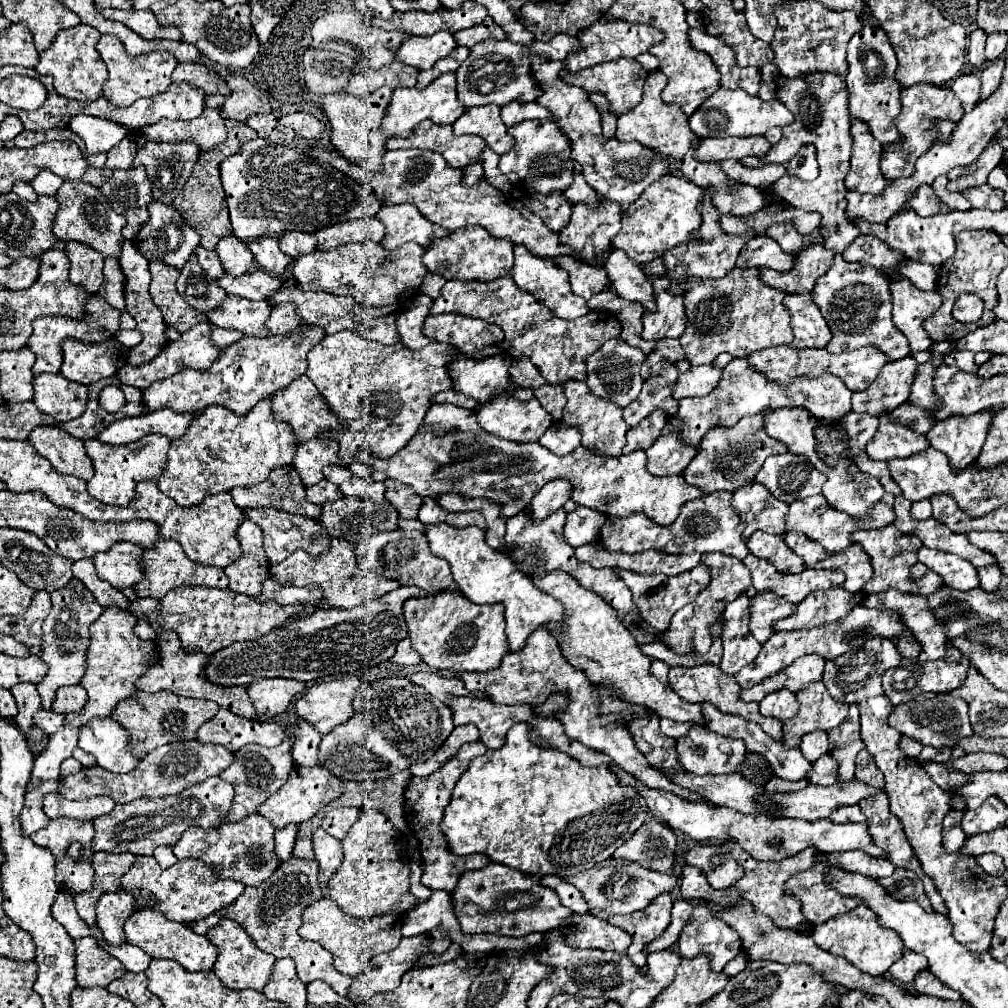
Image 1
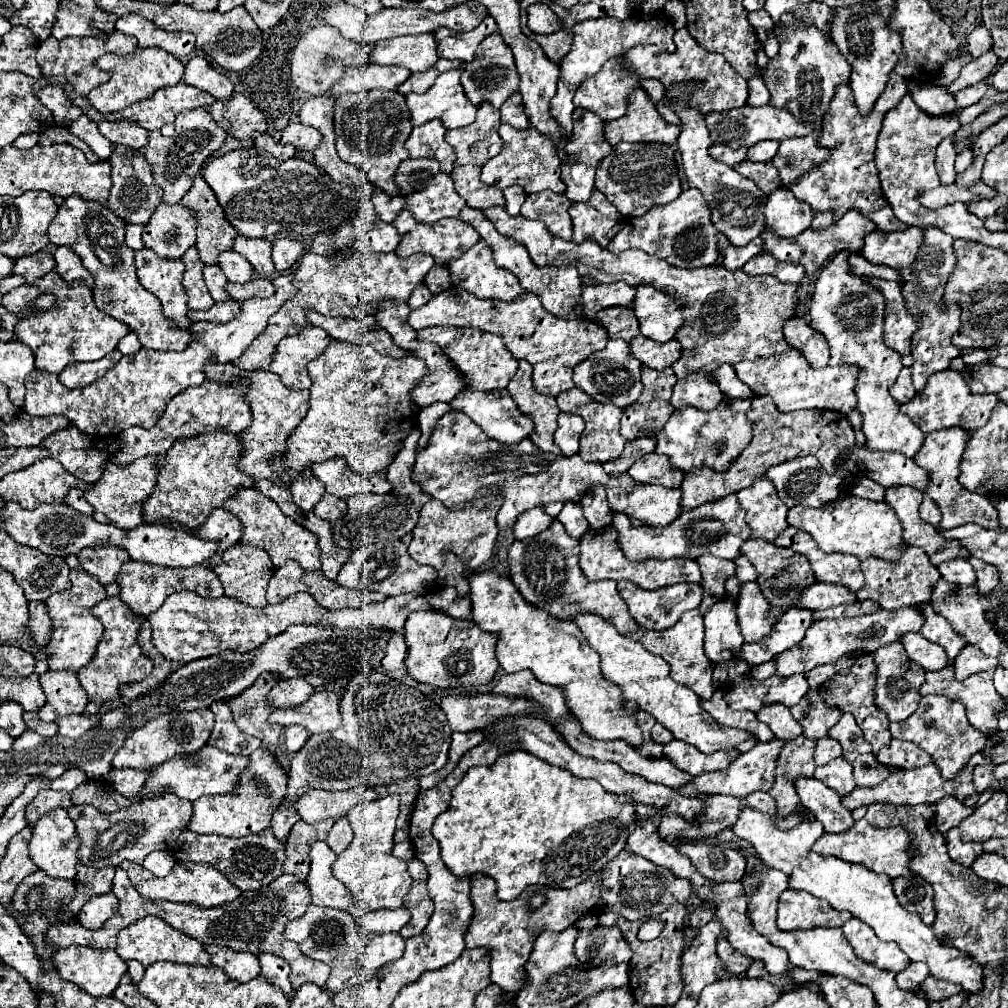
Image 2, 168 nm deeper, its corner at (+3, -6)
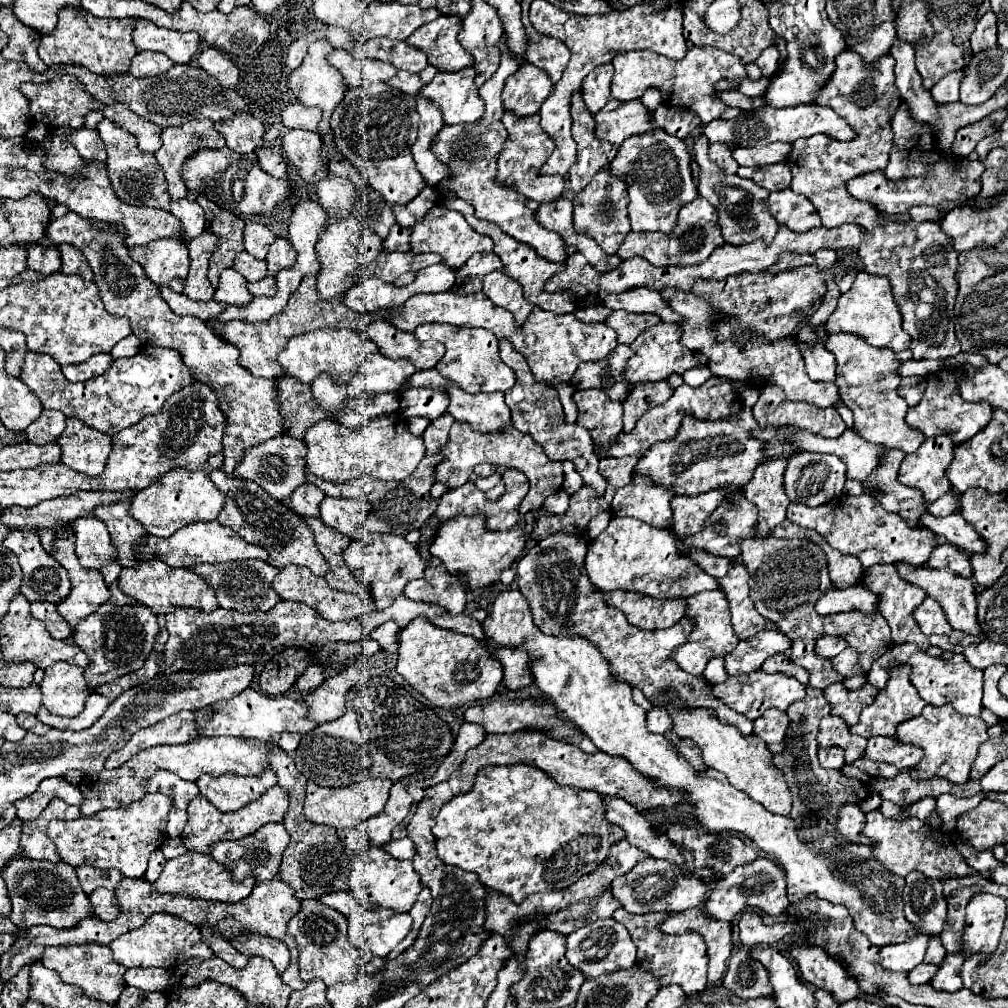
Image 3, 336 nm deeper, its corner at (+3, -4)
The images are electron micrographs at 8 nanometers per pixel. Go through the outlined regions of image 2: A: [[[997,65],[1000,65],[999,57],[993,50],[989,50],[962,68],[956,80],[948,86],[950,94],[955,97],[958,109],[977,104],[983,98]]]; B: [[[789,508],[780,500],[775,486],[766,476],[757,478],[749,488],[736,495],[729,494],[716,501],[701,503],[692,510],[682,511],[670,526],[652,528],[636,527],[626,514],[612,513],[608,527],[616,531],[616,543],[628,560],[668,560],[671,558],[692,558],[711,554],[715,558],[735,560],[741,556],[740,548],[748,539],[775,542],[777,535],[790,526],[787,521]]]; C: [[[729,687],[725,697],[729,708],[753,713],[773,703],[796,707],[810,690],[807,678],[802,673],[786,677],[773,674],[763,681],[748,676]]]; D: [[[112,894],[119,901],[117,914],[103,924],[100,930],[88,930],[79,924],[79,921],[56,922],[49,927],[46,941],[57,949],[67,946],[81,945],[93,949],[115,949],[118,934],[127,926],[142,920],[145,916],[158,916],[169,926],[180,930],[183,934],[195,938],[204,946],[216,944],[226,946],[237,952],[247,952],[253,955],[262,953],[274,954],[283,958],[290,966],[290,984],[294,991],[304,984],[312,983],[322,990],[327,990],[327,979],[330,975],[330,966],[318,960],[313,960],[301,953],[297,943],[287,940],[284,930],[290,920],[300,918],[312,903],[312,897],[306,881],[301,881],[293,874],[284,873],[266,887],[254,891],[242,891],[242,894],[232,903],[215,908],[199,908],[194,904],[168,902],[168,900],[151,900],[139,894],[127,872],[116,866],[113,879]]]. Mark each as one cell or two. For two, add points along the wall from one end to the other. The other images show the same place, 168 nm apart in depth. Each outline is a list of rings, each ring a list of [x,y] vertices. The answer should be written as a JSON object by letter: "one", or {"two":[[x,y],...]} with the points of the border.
{"A":{"two":[[988,81],[981,80],[953,94]]},"B":{"two":[[736,495],[737,502],[745,513],[750,538]]},"C":"one","D":"one"}

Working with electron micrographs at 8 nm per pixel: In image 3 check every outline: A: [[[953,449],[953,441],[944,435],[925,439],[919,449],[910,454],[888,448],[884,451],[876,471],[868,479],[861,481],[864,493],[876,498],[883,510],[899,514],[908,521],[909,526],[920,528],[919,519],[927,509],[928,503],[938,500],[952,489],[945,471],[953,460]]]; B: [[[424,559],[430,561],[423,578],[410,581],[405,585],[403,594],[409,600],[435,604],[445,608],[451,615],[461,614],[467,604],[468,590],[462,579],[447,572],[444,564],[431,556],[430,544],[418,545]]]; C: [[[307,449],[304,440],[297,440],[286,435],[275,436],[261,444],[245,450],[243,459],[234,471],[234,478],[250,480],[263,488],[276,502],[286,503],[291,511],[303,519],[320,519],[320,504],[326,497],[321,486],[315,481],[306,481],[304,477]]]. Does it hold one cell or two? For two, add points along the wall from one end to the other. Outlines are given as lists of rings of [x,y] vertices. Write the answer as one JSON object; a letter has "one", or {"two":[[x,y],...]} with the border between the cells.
{"A":{"two":[[906,454],[900,462],[897,478],[905,486],[918,489],[927,503]]},"B":"one","C":{"two":[[305,480],[288,496],[285,502]]}}

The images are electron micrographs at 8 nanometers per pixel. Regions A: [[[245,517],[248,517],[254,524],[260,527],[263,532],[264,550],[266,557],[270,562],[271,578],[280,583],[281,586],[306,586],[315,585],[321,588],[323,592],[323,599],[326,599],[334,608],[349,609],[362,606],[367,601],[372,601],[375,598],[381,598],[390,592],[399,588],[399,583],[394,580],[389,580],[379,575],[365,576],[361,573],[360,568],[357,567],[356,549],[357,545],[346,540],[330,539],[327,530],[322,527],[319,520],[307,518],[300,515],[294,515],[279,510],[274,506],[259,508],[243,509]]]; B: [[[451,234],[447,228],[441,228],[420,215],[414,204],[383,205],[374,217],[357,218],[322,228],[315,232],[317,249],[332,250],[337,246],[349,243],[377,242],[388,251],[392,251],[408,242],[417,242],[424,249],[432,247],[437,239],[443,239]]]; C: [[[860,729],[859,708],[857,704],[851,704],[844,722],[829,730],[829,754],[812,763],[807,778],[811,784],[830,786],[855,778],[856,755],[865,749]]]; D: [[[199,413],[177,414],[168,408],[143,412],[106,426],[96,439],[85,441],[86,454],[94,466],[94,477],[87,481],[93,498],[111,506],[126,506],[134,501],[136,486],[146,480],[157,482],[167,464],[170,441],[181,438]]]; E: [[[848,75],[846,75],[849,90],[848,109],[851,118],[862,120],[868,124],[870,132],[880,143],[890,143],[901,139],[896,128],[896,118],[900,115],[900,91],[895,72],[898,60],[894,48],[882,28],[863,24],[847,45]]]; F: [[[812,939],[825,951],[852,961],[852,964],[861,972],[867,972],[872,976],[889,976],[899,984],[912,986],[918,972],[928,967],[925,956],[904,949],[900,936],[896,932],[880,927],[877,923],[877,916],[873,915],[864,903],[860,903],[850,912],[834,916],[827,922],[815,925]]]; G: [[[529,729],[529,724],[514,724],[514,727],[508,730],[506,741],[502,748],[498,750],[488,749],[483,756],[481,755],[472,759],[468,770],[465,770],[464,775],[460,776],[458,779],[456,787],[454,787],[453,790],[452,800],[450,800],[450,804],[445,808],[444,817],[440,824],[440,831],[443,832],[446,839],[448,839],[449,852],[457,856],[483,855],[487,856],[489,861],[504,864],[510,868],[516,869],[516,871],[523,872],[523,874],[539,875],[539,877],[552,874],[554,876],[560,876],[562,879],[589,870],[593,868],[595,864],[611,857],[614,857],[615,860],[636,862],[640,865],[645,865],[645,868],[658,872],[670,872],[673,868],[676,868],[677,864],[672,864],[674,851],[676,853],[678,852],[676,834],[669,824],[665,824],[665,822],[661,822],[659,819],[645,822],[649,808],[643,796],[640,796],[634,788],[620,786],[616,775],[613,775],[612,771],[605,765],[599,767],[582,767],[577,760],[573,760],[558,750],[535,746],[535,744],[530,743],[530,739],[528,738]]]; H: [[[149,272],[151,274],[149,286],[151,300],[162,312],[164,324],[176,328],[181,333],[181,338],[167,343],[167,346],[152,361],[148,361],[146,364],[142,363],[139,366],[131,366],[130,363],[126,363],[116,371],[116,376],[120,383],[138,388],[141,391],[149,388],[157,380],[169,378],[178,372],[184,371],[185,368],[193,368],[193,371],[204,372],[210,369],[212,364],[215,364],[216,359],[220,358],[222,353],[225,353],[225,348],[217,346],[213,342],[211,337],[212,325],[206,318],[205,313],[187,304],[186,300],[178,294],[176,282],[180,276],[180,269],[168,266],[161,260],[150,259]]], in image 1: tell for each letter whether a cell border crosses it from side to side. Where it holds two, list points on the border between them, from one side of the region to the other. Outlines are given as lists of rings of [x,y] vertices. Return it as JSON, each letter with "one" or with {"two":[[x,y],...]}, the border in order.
{"A":{"two":[[331,539],[327,550],[319,555],[310,555],[299,548],[271,565]]},"B":{"two":[[377,216],[385,230],[381,242]]},"C":{"two":[[829,754],[838,764],[839,782]]},"D":{"two":[[97,438],[106,443],[118,444],[137,440],[150,433],[158,433],[170,440]]},"E":"one","F":{"two":[[905,949],[902,955],[887,970],[887,975]]},"G":{"two":[[645,823],[613,852],[613,856]]},"H":{"two":[[208,322],[200,321],[181,333]]}}

